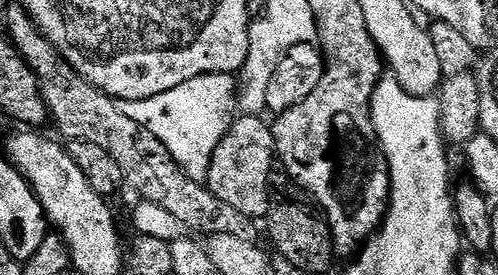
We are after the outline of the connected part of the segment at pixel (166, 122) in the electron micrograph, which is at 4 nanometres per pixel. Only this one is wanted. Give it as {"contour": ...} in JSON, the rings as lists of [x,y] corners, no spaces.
{"contour":[[[213,72],[180,82],[176,90],[164,90],[164,94],[143,100],[119,100],[118,105],[132,122],[140,122],[168,146],[168,154],[172,154],[188,178],[202,182],[216,146],[220,146],[236,119],[236,80],[231,73]]]}

